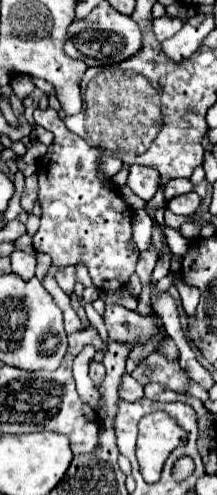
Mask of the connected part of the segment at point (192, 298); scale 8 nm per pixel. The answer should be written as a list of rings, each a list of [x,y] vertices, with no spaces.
[[[177,273],[177,285],[175,287],[177,287],[179,295],[181,295],[181,305],[183,305],[185,313],[191,315],[195,311],[195,305],[199,303],[199,291],[197,289],[191,289],[189,285],[183,285],[179,273]]]

